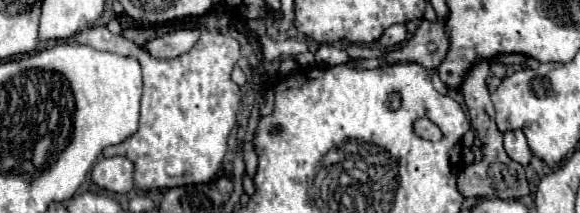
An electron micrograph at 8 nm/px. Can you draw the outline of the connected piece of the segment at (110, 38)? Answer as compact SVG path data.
M107 26L87 28L75 36L75 42L95 50L131 56L143 68L139 130L119 146L103 150L103 156L131 158L131 162L135 162L135 184L147 194L215 180L221 170L221 162L227 152L227 138L235 126L241 102L241 90L231 82L231 70L241 58L241 46L235 38L205 30L189 52L171 60L153 58L143 46L111 34Z

